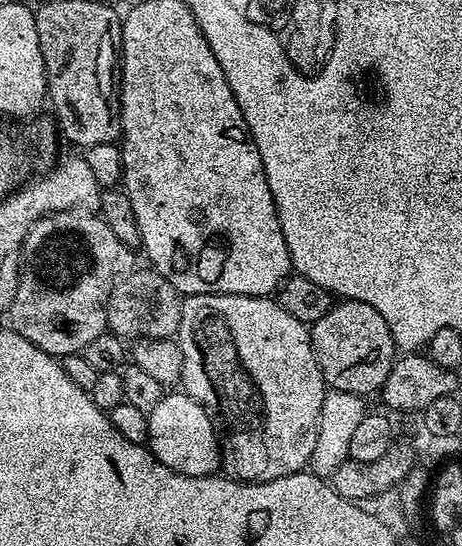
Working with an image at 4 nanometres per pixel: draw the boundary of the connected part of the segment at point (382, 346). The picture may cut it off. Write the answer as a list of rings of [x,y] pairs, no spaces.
[[[338,300],[323,319],[311,326],[309,338],[326,386],[338,393],[376,394],[395,360],[395,334],[387,327],[387,319],[362,301]]]

